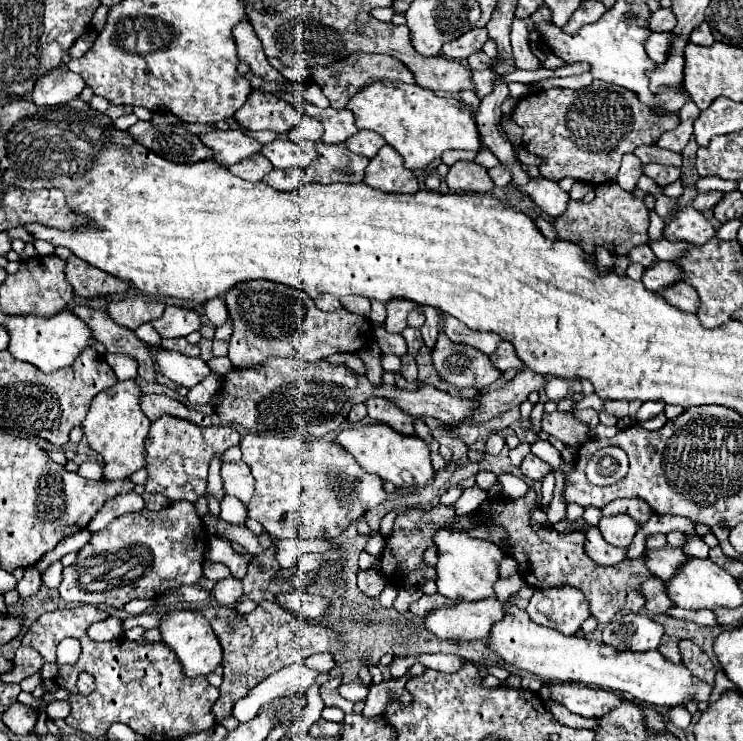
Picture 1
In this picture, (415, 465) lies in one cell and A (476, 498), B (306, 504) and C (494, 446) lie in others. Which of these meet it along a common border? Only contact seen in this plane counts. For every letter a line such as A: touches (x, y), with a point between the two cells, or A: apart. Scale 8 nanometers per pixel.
A: apart
B: touches (356, 461)
C: apart

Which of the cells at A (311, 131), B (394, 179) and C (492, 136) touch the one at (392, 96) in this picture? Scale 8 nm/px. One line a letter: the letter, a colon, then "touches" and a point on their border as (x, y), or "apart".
A: apart
B: touches (400, 157)
C: touches (478, 130)

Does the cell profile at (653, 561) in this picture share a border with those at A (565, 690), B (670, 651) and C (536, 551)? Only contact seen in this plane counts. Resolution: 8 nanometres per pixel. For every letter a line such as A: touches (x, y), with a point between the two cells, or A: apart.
A: apart
B: apart
C: touches (646, 567)

